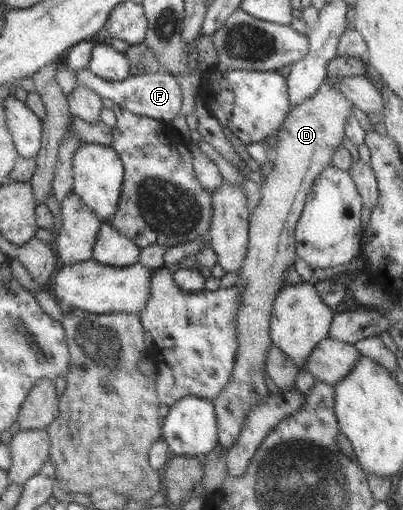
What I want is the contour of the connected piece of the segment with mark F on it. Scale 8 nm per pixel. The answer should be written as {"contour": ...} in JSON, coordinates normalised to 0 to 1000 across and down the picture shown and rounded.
{"contour":[[[221,131],[211,135],[186,135],[191,165],[206,165],[226,176],[236,176],[246,188],[270,192],[290,206],[335,220],[350,227],[370,227],[390,235],[407,235],[424,241],[424,235],[439,231],[454,208],[454,180],[444,169],[444,157],[434,147],[419,141],[385,141],[370,145],[347,145],[320,149],[303,159],[266,157],[231,141]]]}

